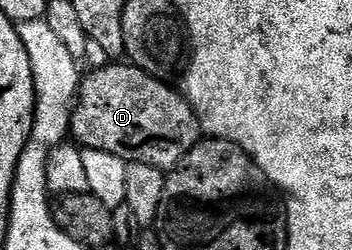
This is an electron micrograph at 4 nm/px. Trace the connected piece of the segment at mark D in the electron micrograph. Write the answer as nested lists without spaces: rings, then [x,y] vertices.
[[[127,61],[84,74],[71,113],[70,138],[80,148],[116,154],[127,164],[153,165],[170,172],[201,141],[195,110],[171,86]]]

